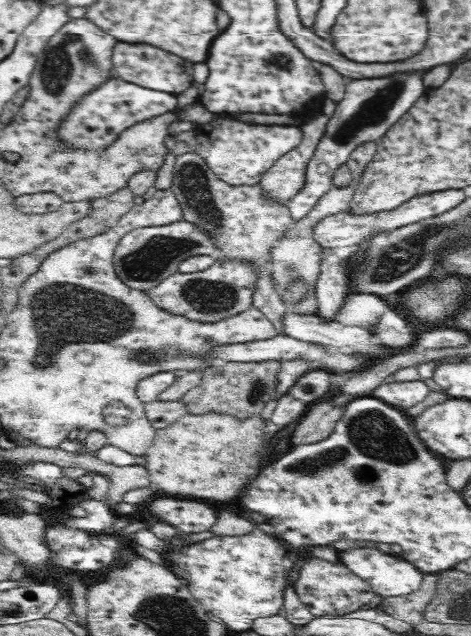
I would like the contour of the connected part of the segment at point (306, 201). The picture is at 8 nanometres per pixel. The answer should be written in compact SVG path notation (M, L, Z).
M412 69L396 71L383 77L346 79L343 99L337 102L323 140L320 140L316 153L306 169L307 186L287 204L295 221L304 218L316 202L332 188L334 171L349 160L354 150L362 144L383 138L393 124L414 106L414 102L424 94L422 78L427 71Z

